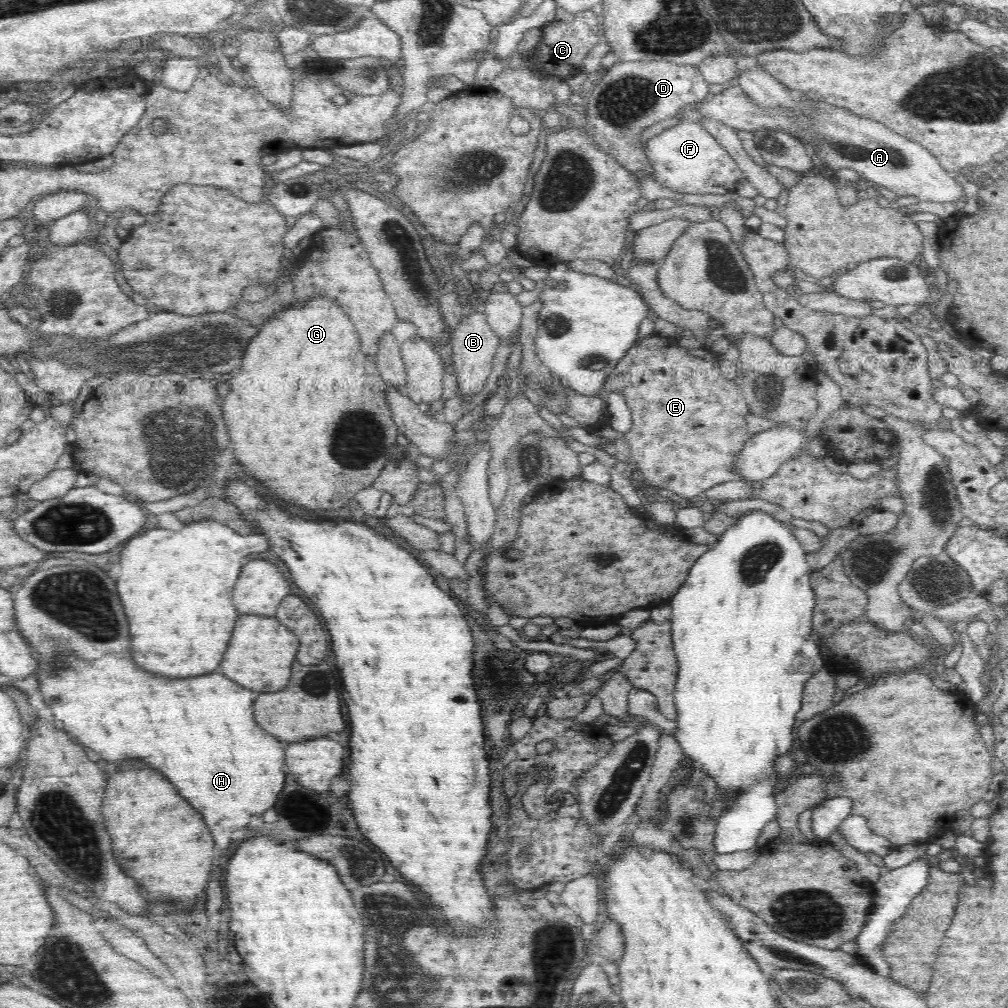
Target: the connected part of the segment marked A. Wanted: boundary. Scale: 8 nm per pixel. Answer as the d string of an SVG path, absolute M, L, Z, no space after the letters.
M727 86L721 93L710 95L701 101L696 112L699 122L712 119L736 130L753 133L760 129L784 131L792 136L800 135L802 142L816 141L816 154L824 166L838 170L852 168L861 178L882 185L901 196L915 196L930 202L958 202L966 199L963 184L940 166L938 159L914 141L900 136L887 126L868 118L858 117L850 111L824 101L815 101L817 110L806 117L802 111L760 108L744 94L742 87Z

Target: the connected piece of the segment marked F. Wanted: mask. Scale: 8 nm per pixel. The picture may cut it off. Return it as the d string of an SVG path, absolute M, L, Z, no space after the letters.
M686 122L664 130L646 142L644 151L654 169L654 178L676 192L721 195L734 191L734 184L744 179L735 159L699 122Z

